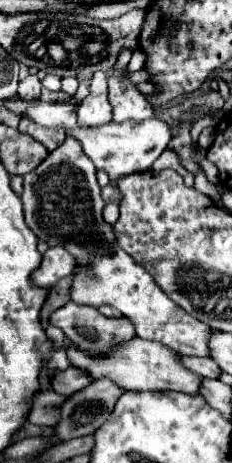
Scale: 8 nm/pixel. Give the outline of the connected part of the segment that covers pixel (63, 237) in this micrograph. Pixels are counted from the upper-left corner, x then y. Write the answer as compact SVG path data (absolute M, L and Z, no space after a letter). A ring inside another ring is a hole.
M67 138L59 150L53 150L31 174L25 176L25 190L21 194L23 200L23 210L25 210L25 222L27 226L35 232L39 240L45 240L49 246L63 246L67 252L71 252L77 258L79 264L79 274L73 280L71 288L71 300L77 304L89 304L89 306L101 306L109 304L117 308L123 316L127 316L137 330L137 336L143 340L155 340L161 342L169 348L173 348L177 354L183 356L211 356L209 350L209 338L213 336L213 330L187 314L181 306L171 302L171 298L157 286L153 276L139 266L135 260L129 258L127 252L123 252L113 234L113 226L107 226L103 222L103 198L101 198L101 188L95 178L95 164L91 158L83 154L83 146L75 142L75 138Z

